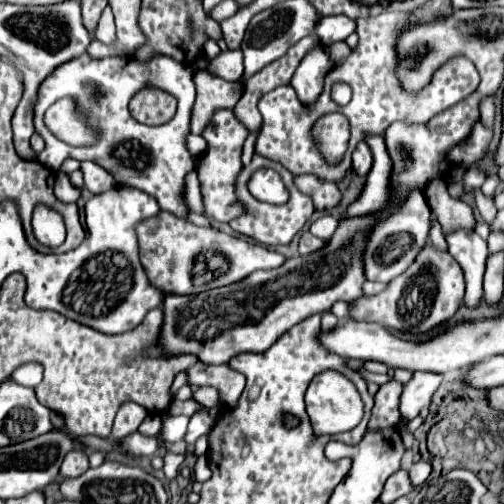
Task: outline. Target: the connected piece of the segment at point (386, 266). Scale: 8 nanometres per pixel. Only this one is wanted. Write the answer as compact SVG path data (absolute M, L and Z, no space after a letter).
M409 192L409 200L405 204L399 204L395 212L391 212L385 220L377 220L373 228L369 230L369 240L365 240L365 252L363 252L363 268L365 268L365 280L371 282L389 282L395 276L403 274L419 250L427 244L427 234L431 226L431 210L427 206L427 200L423 192Z

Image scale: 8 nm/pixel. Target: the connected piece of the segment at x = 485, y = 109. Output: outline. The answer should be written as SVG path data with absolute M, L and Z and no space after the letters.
M485 96L481 102L479 102L479 116L481 116L481 122L491 128L493 126L493 98L491 96Z

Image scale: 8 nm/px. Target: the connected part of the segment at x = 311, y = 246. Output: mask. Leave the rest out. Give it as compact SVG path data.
M303 232L301 242L299 242L299 254L301 254L301 256L307 256L307 254L311 254L311 252L321 250L323 246L325 246L325 240L313 236L311 232Z

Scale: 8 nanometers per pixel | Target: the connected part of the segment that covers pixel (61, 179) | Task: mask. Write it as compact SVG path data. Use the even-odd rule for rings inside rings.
M59 172L57 180L55 180L55 196L57 196L57 200L61 200L65 204L75 202L79 198L79 190L69 182L69 176L63 172Z

